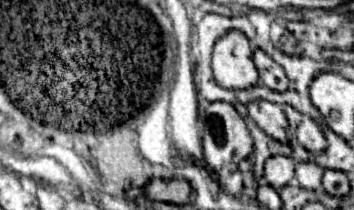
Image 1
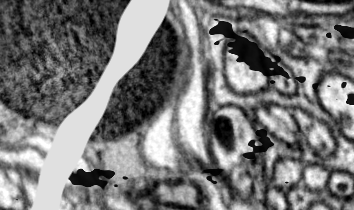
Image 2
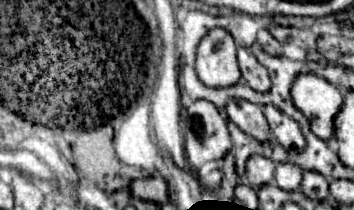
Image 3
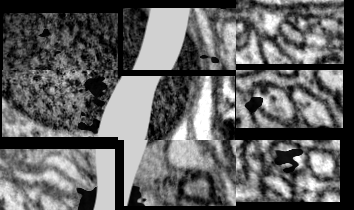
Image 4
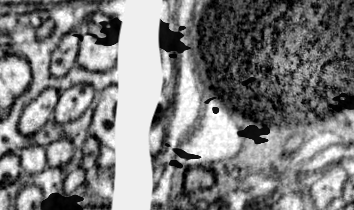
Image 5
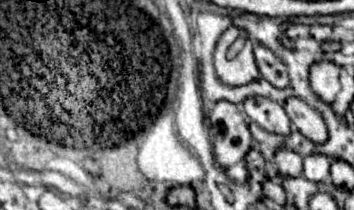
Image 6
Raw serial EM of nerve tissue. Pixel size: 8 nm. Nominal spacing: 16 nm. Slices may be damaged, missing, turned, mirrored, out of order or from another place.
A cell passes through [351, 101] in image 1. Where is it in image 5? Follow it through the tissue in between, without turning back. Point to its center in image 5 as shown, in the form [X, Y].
[9, 78]

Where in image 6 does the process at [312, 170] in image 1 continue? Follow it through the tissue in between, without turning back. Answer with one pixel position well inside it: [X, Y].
[316, 168]

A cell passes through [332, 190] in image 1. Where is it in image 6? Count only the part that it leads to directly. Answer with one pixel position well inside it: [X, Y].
[345, 177]

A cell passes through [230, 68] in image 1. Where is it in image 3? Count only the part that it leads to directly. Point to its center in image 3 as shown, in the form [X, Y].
[216, 59]

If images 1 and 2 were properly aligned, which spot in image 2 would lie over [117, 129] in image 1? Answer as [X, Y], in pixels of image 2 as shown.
[124, 133]

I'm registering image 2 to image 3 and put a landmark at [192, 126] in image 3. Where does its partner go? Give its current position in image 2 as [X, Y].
[217, 129]

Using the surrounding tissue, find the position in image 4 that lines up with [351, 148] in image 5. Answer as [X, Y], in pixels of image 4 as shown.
[34, 173]

